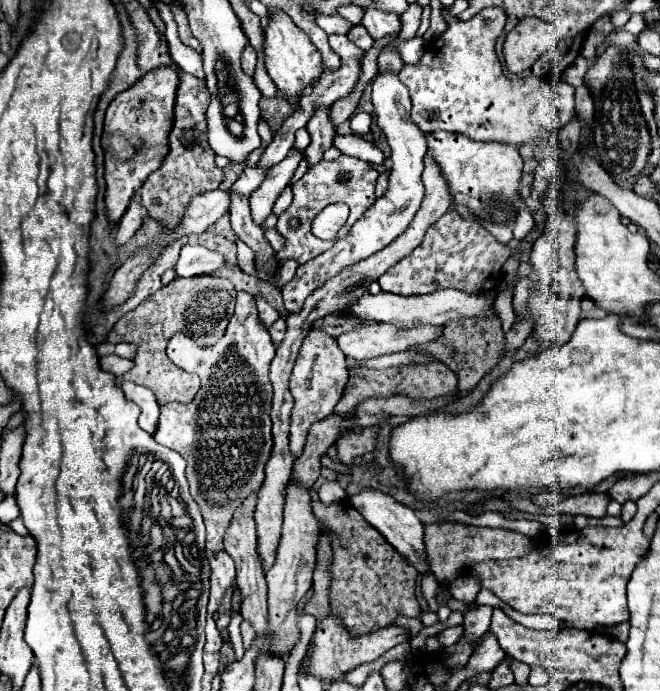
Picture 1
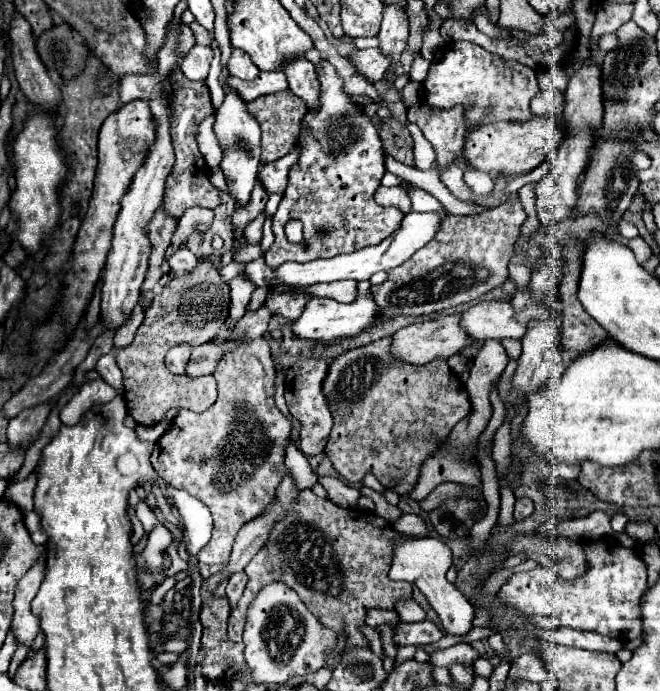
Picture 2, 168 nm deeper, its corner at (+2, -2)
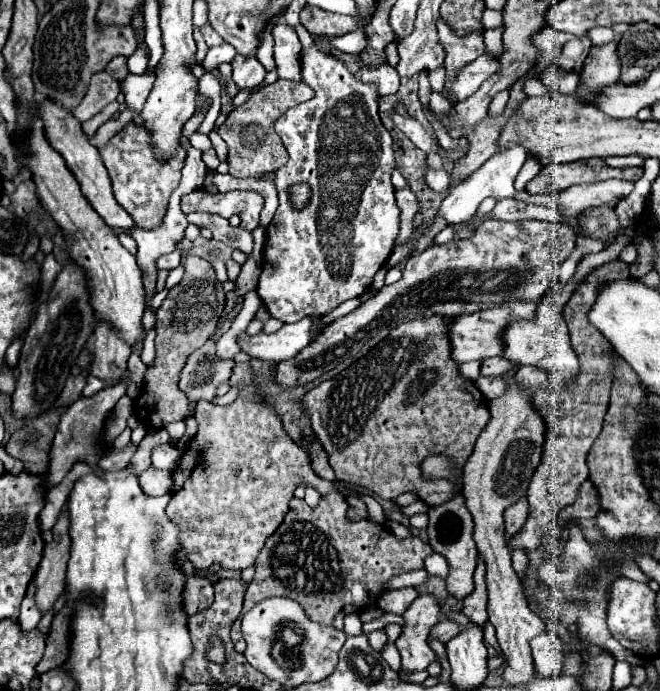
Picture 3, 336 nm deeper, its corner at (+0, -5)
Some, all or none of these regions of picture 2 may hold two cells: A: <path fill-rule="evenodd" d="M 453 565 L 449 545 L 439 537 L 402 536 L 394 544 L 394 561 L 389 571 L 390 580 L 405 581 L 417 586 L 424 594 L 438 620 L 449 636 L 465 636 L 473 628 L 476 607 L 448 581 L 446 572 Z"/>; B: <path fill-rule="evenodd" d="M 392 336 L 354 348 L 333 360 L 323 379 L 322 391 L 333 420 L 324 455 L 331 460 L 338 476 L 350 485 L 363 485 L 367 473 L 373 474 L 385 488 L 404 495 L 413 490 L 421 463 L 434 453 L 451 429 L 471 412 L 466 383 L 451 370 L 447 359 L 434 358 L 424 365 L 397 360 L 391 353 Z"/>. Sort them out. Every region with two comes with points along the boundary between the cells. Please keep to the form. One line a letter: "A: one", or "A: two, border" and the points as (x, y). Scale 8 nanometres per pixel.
A: one
B: one

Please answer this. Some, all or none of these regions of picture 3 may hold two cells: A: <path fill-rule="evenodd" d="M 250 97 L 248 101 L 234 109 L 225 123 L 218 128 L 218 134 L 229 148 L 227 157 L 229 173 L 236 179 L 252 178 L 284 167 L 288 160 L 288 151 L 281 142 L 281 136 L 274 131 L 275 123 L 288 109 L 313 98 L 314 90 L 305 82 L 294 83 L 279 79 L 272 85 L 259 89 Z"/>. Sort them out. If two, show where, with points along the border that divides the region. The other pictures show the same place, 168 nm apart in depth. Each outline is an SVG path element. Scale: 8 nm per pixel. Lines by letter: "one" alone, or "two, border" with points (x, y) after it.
A: one

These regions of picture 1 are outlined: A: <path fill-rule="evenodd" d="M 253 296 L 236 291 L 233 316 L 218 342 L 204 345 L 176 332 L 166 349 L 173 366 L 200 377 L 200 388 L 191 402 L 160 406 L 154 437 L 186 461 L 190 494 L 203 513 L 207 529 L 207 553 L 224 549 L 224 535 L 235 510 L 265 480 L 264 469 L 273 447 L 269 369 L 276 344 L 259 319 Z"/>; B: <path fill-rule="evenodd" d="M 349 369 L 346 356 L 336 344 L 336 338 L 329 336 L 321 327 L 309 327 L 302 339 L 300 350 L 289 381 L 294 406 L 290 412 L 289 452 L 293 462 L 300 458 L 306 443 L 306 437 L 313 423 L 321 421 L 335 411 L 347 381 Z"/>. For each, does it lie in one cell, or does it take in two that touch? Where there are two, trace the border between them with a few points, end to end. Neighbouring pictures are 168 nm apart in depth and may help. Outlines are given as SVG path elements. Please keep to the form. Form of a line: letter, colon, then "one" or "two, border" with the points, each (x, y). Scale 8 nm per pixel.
A: one
B: one

